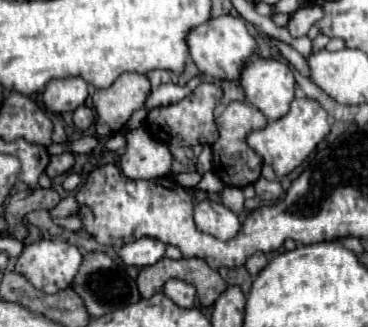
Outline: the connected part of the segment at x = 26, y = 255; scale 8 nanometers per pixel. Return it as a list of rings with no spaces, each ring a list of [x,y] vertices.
[[[42,239],[24,247],[16,263],[16,273],[26,275],[36,289],[56,293],[72,283],[80,263],[82,255],[76,245],[58,239]]]

